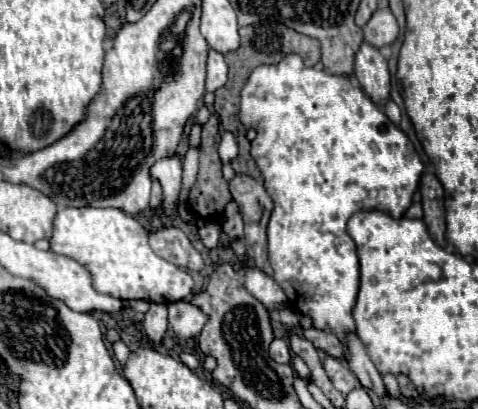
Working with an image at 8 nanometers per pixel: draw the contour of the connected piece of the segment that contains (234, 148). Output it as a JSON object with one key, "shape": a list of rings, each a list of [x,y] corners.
{"shape":[[[224,131],[222,133],[222,141],[220,141],[220,147],[218,147],[218,155],[224,163],[230,163],[236,155],[238,155],[238,145],[234,141],[234,135],[230,131]]]}

